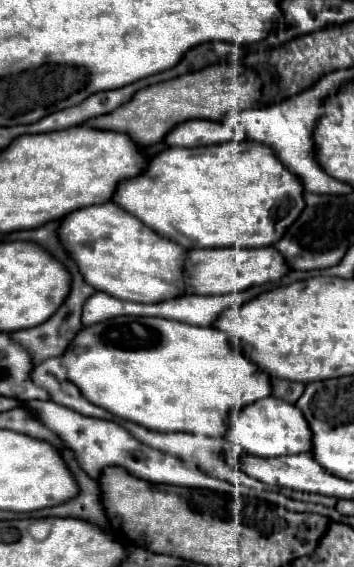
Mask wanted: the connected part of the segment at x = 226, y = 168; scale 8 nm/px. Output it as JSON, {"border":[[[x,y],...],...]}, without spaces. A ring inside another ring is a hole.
{"border":[[[240,140],[198,148],[166,148],[156,154],[138,178],[126,178],[118,182],[112,202],[138,220],[142,220],[156,234],[190,248],[260,248],[272,246],[284,234],[284,230],[298,218],[304,208],[302,184],[290,174],[274,156],[274,152],[262,144]]]}

